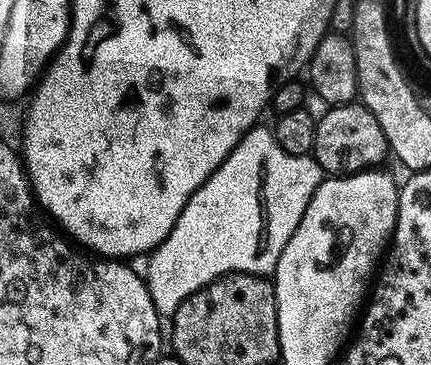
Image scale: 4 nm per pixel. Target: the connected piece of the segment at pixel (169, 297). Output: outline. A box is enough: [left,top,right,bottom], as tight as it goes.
[147,128,326,314]

